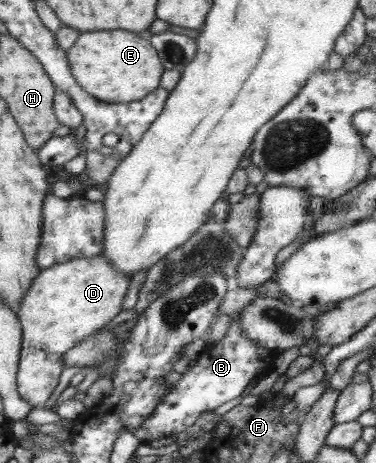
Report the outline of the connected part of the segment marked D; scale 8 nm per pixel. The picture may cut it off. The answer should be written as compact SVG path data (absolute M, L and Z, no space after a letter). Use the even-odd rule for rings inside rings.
M102 256L79 258L45 268L35 277L30 292L17 311L21 322L22 352L18 366L18 393L41 408L59 384L66 353L102 329L122 309L131 276L115 270Z

